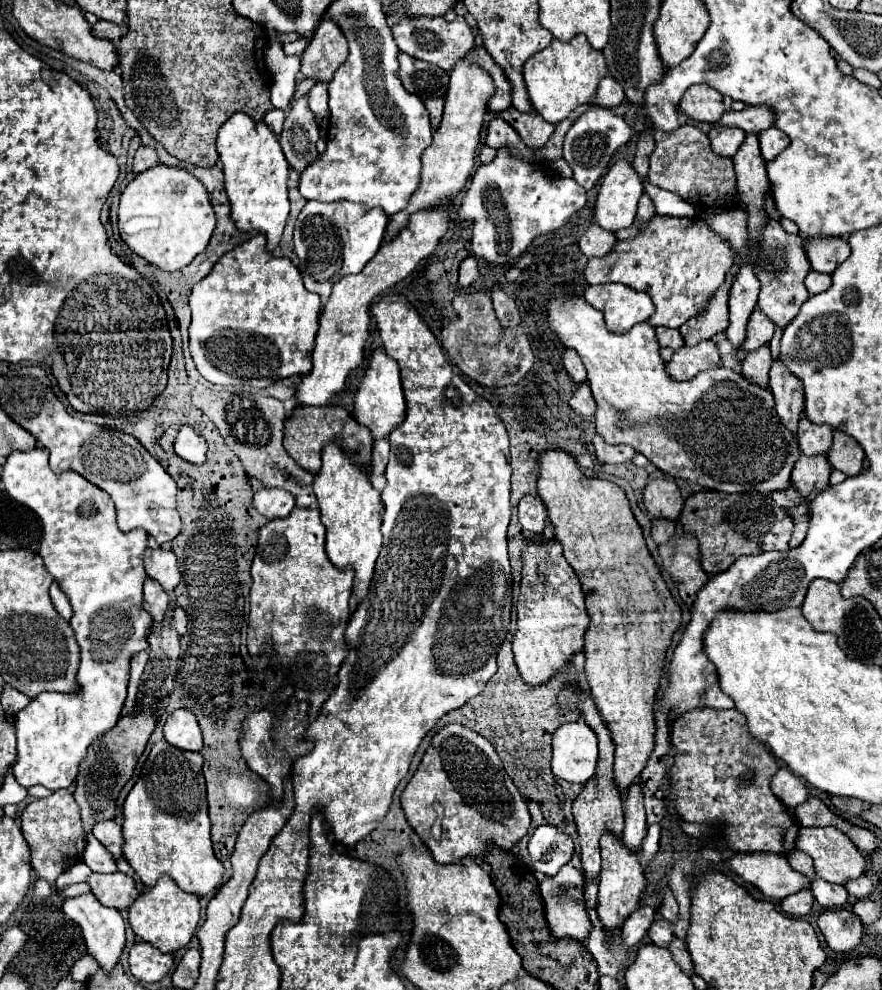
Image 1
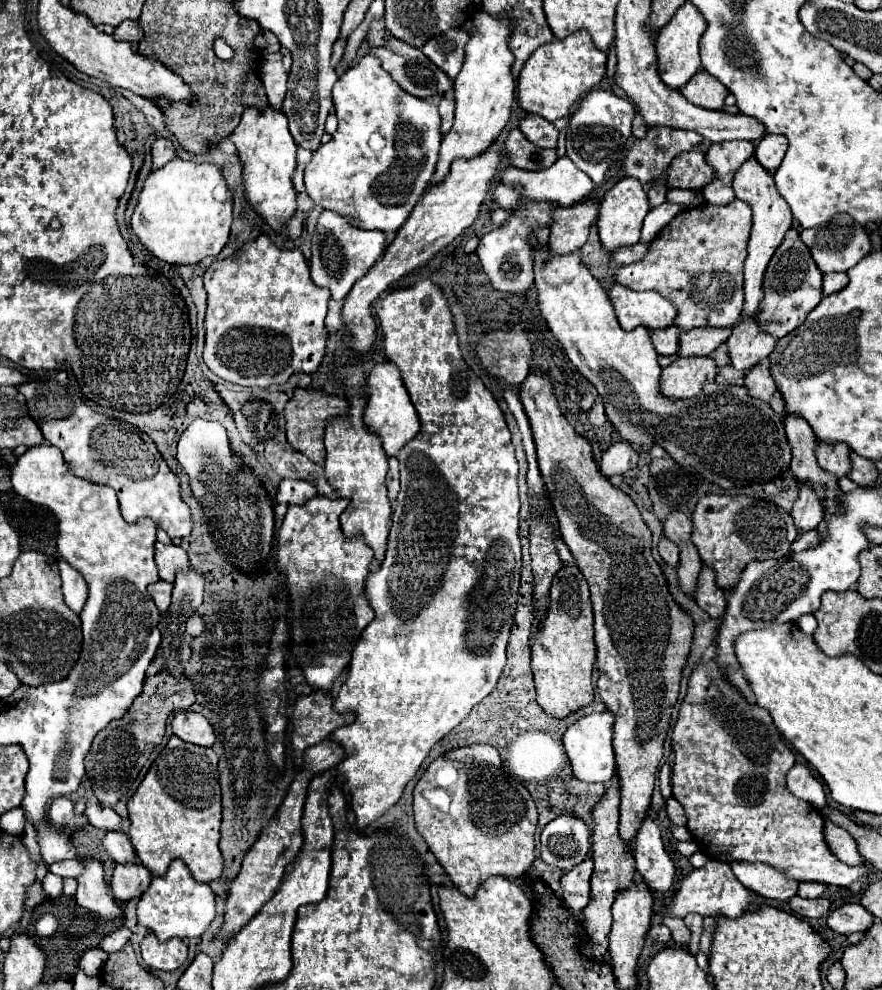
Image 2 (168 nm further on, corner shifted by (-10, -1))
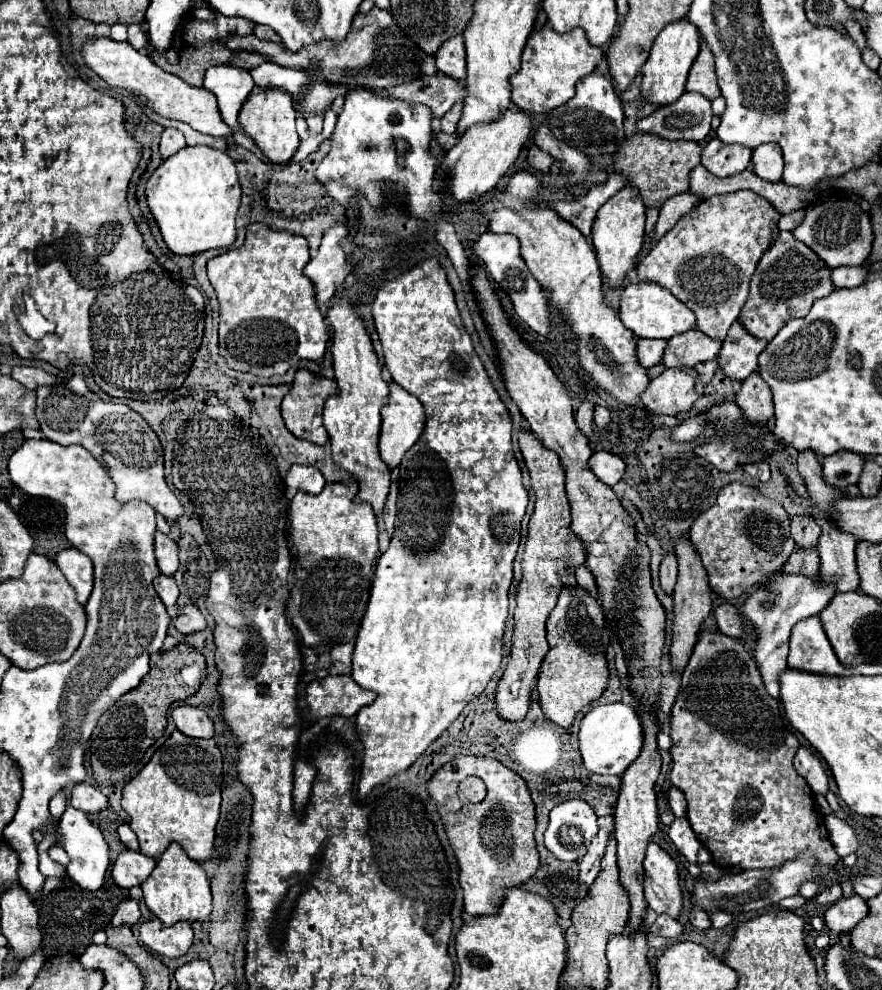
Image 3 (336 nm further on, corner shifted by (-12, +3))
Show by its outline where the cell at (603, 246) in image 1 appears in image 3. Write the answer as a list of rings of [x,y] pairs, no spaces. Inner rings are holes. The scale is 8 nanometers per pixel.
[[[691,192],[677,194],[677,196],[669,198],[669,200],[663,204],[661,212],[659,212],[659,220],[657,220],[657,226],[655,226],[655,236],[653,236],[651,242],[659,240],[663,234],[667,234],[667,232],[677,224],[677,220],[679,220],[681,216],[689,214],[699,202],[701,202],[701,198],[695,196],[695,194],[691,194]]]

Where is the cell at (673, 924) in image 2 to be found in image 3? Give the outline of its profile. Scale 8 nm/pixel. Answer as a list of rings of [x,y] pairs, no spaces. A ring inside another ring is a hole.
[[[655,842],[649,844],[643,862],[645,868],[645,900],[655,914],[679,916],[683,892],[679,886],[679,872],[675,860]]]

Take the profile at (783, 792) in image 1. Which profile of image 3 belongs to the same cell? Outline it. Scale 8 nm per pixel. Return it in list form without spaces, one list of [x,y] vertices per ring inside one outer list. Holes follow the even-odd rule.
[[[799,748],[797,754],[795,754],[795,770],[807,780],[807,784],[811,786],[811,790],[815,794],[825,794],[827,792],[827,772],[821,764],[821,760],[807,748]]]

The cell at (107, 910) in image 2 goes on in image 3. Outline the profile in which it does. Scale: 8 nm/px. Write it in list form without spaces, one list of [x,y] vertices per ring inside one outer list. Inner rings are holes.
[[[67,804],[61,820],[59,820],[59,834],[61,834],[61,846],[69,856],[69,866],[67,866],[67,874],[85,890],[99,890],[103,880],[105,880],[105,872],[109,868],[109,850],[107,844],[103,840],[103,834],[97,826],[91,824],[89,816],[77,808],[73,808],[71,804]]]

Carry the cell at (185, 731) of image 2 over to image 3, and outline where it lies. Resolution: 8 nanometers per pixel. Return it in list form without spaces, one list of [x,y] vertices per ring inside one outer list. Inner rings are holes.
[[[179,706],[171,712],[177,730],[191,736],[191,738],[213,738],[213,722],[211,718],[201,710],[193,706]]]

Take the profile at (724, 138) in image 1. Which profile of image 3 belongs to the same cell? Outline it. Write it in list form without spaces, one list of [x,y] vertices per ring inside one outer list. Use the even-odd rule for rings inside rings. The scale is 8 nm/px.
[[[719,138],[709,140],[701,154],[701,164],[715,176],[727,178],[747,170],[751,162],[751,150],[745,146],[729,146]]]

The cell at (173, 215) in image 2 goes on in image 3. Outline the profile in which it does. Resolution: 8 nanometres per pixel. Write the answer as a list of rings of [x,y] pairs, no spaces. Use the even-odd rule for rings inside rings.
[[[185,146],[183,150],[161,162],[161,166],[149,178],[145,186],[145,194],[147,194],[149,210],[153,212],[161,228],[163,240],[167,242],[171,252],[193,256],[211,248],[227,248],[235,242],[237,238],[235,216],[241,202],[241,184],[237,178],[235,162],[233,158],[227,156],[227,152],[209,146]]]

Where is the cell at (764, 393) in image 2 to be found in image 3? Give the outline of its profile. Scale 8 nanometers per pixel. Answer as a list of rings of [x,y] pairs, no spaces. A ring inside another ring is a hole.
[[[753,372],[741,384],[741,390],[737,392],[735,404],[741,408],[743,418],[749,420],[751,424],[767,426],[769,420],[773,418],[773,402],[771,402],[769,386],[765,386],[763,378],[757,372]]]

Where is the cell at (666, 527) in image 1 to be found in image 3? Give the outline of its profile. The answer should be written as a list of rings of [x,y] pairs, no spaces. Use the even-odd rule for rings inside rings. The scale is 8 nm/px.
[[[667,554],[661,562],[661,588],[665,594],[673,594],[673,586],[677,582],[677,560],[673,554]]]

